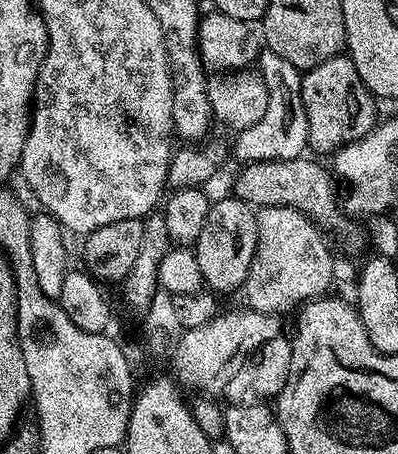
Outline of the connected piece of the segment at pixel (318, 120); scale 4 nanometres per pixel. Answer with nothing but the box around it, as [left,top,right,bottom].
[301,56,378,156]

